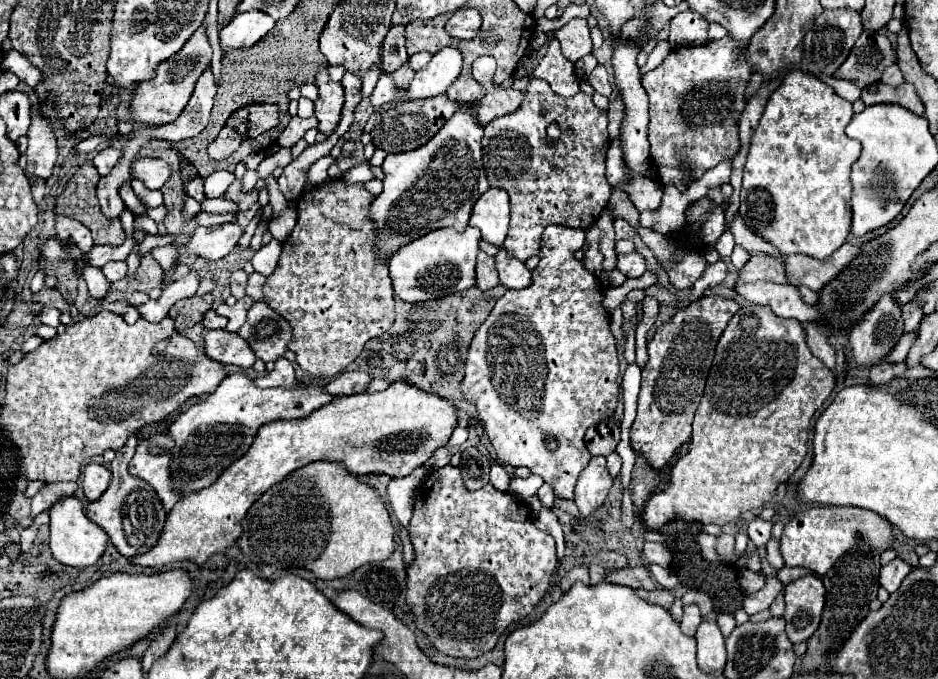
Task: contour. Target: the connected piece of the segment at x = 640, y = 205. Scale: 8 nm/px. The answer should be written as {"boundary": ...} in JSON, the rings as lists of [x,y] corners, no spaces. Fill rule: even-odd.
{"boundary":[[[614,139],[610,143],[608,159],[606,159],[606,171],[608,171],[608,183],[612,187],[624,191],[638,211],[660,207],[662,187],[656,181],[626,169],[620,139]]]}

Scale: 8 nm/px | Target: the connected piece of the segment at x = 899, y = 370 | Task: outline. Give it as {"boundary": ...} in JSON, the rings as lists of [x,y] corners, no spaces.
{"boundary":[[[880,363],[870,369],[870,383],[872,385],[882,385],[888,383],[890,379],[902,375],[906,369],[906,363]]]}

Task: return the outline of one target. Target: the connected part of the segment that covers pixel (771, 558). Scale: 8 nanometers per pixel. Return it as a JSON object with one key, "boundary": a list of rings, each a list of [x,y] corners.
{"boundary":[[[771,538],[766,546],[766,551],[766,558],[774,569],[777,570],[785,566],[778,542]]]}

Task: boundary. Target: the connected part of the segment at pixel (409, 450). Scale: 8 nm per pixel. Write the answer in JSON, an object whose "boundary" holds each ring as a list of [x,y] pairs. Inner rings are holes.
{"boundary":[[[404,379],[394,381],[380,393],[338,397],[306,419],[262,425],[246,455],[222,471],[218,483],[212,483],[206,491],[196,491],[180,499],[166,517],[158,543],[130,561],[142,567],[164,567],[176,561],[204,565],[208,557],[238,541],[242,535],[240,521],[246,517],[250,505],[288,473],[312,461],[332,459],[344,463],[354,475],[388,473],[392,477],[406,477],[450,441],[456,425],[458,409],[450,399],[422,391]]]}

